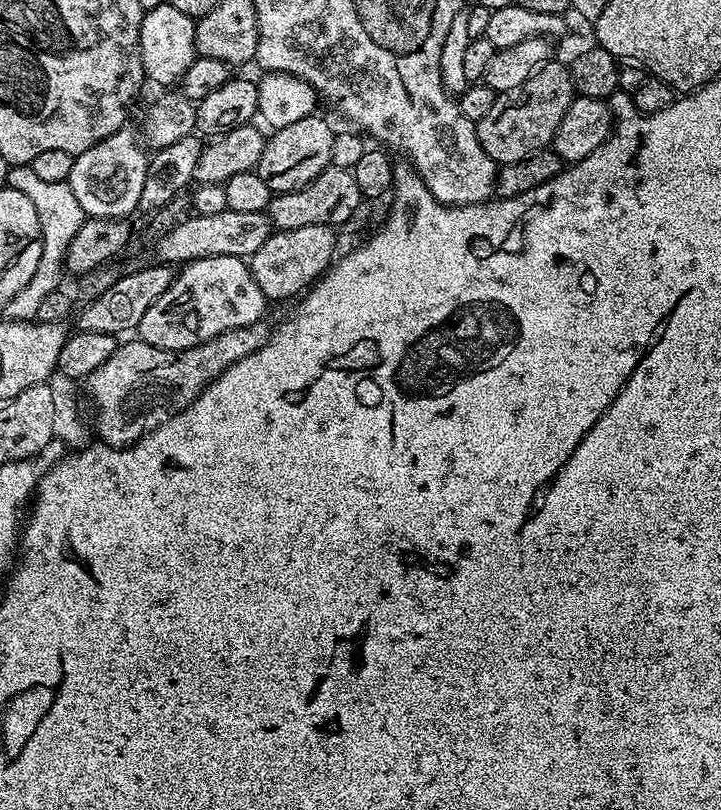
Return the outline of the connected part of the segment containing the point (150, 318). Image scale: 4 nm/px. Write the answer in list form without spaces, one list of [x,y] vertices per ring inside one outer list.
[[[207,256],[201,260],[189,260],[175,273],[173,284],[142,316],[138,327],[139,339],[162,350],[181,352],[214,339],[218,334],[235,328],[248,328],[265,319],[266,301],[258,282],[252,277],[252,269],[239,256]]]

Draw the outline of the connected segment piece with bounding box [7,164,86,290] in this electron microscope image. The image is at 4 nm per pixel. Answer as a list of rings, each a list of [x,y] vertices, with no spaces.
[[[26,164],[9,167],[7,187],[26,194],[34,210],[38,210],[38,222],[42,222],[42,258],[38,262],[35,283],[41,284],[44,290],[61,287],[60,279],[66,276],[64,259],[67,247],[86,219],[82,206],[78,206],[78,198],[74,198],[74,190],[70,190],[67,182],[46,182],[37,178],[32,167]]]

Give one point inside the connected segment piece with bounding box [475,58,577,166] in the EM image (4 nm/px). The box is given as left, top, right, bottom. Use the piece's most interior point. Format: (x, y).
(523, 121)

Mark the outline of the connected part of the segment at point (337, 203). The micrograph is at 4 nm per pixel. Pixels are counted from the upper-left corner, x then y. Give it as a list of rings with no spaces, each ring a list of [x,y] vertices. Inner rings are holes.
[[[329,166],[322,170],[322,174],[318,174],[318,178],[314,178],[314,182],[293,192],[275,193],[266,211],[273,229],[285,232],[298,230],[298,226],[344,224],[355,214],[359,204],[362,204],[362,197],[358,190],[358,182],[354,182],[354,174],[347,168]]]

